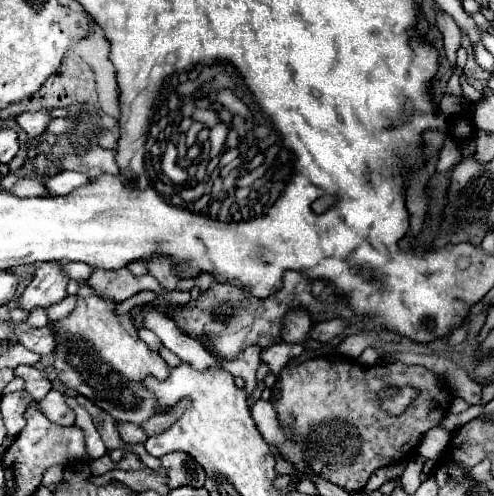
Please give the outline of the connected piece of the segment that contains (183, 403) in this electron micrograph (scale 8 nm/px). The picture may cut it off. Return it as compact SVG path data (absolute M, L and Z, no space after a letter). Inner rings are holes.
M188 398L182 399L169 412L160 416L153 416L141 427L149 437L161 434L182 415L189 404Z

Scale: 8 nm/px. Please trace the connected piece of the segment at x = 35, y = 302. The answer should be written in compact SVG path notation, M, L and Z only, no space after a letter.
M45 262L35 270L33 280L21 294L21 308L33 310L35 306L51 306L67 296L69 274L59 262Z

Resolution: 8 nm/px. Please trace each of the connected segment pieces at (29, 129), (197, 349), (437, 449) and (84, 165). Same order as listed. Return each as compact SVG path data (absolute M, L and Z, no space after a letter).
M43 108L39 112L23 112L15 120L17 120L19 128L23 128L29 136L39 136L45 132L45 128L53 120L53 116L51 116L51 110Z
M145 304L145 328L153 330L165 348L175 352L183 362L187 362L195 370L205 372L211 368L223 368L221 362L201 346L201 342L181 334L175 322L169 320L169 316L151 308L151 304Z
M437 426L437 428L431 428L429 432L425 432L425 436L421 438L419 442L419 456L423 456L425 460L437 460L439 454L445 450L445 446L449 444L451 440L451 432L443 426Z
M93 146L85 156L67 156L63 160L63 168L83 172L89 178L99 178L103 174L121 174L115 160L115 150L105 150L101 146Z

